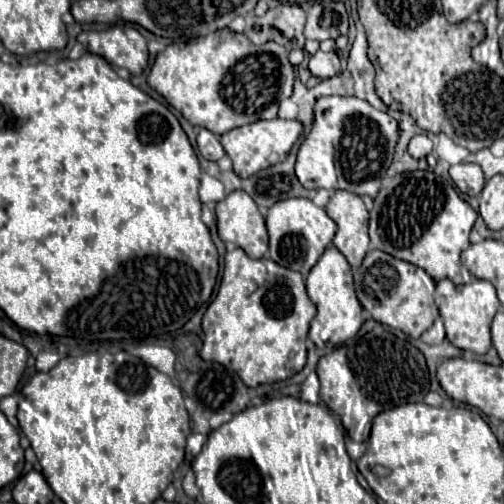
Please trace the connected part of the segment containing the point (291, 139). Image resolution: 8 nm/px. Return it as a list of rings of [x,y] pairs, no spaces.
[[[275,117],[271,121],[255,121],[245,127],[231,129],[229,133],[223,135],[223,149],[233,161],[233,169],[239,177],[251,177],[261,169],[273,167],[289,155],[293,143],[299,139],[303,131],[303,123],[299,119],[281,119]]]

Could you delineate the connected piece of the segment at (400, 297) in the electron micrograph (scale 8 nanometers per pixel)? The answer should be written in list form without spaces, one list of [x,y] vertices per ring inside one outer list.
[[[371,249],[361,267],[355,271],[355,291],[363,309],[367,309],[375,321],[399,329],[413,339],[427,331],[435,321],[431,295],[419,277],[419,267],[395,259],[379,249]]]

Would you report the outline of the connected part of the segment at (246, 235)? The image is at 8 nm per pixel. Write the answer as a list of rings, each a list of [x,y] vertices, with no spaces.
[[[233,191],[217,203],[217,229],[223,243],[241,247],[249,257],[259,259],[269,251],[265,219],[247,193]]]

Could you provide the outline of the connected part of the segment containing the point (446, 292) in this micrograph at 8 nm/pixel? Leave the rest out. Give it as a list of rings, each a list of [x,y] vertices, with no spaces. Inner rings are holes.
[[[449,279],[436,284],[436,304],[445,323],[446,339],[463,351],[473,351],[477,355],[485,355],[491,347],[491,321],[499,309],[499,299],[495,287],[489,281],[473,279],[467,285],[453,285]]]

